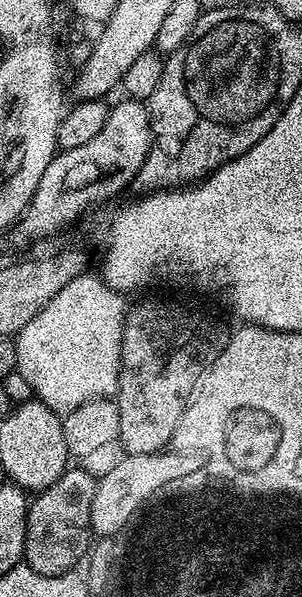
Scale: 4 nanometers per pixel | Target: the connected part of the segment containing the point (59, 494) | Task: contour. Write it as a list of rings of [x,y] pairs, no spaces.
[[[72,466],[63,476],[30,500],[27,508],[27,533],[25,553],[27,566],[46,575],[66,575],[79,558],[88,554],[93,539],[91,510],[97,484],[96,476]]]

